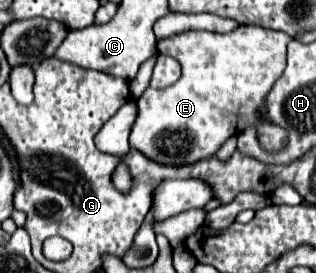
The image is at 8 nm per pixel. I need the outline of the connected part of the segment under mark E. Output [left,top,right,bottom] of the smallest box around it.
[129,25,291,165]

